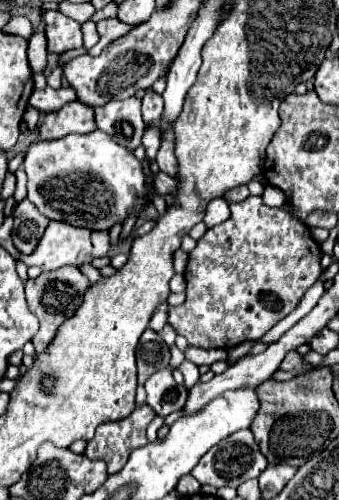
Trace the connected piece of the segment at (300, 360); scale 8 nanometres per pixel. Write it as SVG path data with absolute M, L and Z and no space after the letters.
M289 352L285 356L285 360L281 362L281 368L283 370L293 370L297 374L303 374L303 372L309 372L313 370L313 366L309 362L305 362L305 358L299 354L299 352Z

